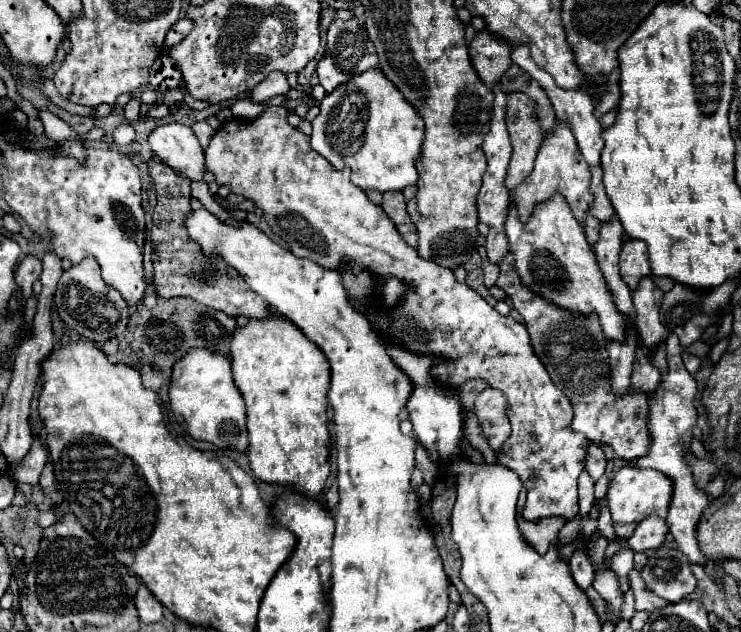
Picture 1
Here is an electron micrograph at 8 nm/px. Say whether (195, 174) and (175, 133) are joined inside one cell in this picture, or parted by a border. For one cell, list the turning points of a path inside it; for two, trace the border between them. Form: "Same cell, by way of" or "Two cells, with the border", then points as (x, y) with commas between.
Same cell, by way of (190, 151)

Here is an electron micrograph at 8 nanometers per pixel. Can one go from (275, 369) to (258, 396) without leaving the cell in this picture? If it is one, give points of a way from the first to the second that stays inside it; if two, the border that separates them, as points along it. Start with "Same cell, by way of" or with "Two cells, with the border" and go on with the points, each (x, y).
Same cell, by way of (262, 382)

